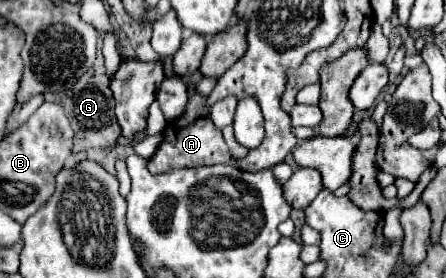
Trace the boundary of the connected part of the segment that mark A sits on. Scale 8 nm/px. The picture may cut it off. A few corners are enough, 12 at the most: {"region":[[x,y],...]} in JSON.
{"region":[[188,86],[188,108],[166,124],[148,170],[228,164],[206,96]]}

